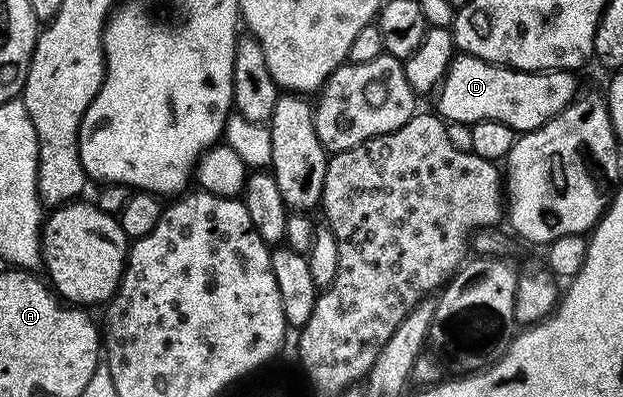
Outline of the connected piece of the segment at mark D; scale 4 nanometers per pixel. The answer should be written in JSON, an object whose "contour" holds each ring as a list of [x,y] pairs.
{"contour":[[[457,55],[435,93],[435,111],[445,121],[469,126],[493,120],[510,126],[517,134],[532,132],[554,118],[576,99],[578,88],[571,71],[519,72],[503,64],[491,64],[477,56]]]}

